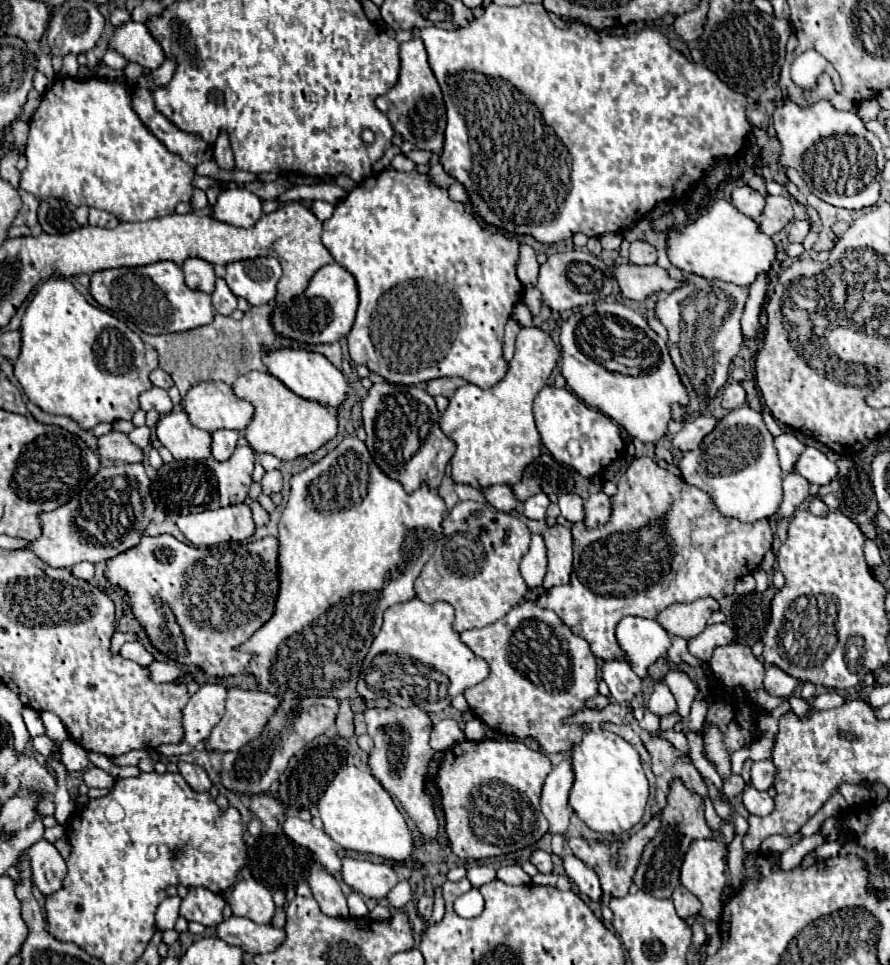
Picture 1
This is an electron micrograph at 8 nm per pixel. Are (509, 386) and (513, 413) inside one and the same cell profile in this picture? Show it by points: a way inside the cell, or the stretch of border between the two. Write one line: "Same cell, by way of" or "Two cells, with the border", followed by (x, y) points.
Same cell, by way of (507, 401)

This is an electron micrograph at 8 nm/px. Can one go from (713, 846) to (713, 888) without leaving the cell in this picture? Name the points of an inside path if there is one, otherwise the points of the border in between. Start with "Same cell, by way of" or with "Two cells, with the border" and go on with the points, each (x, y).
Same cell, by way of (714, 868)

